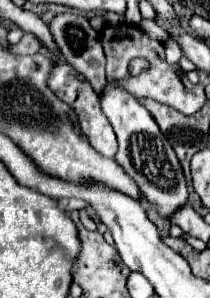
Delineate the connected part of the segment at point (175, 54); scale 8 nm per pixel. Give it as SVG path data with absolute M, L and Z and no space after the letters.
M169 39L165 42L164 47L167 62L170 64L177 64L183 56L183 52L181 51L176 41Z

